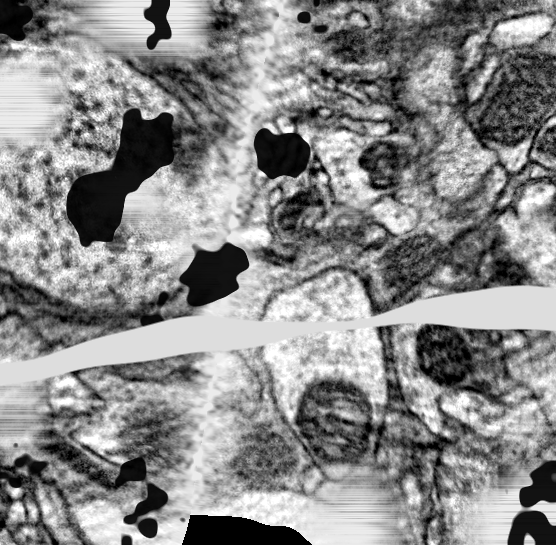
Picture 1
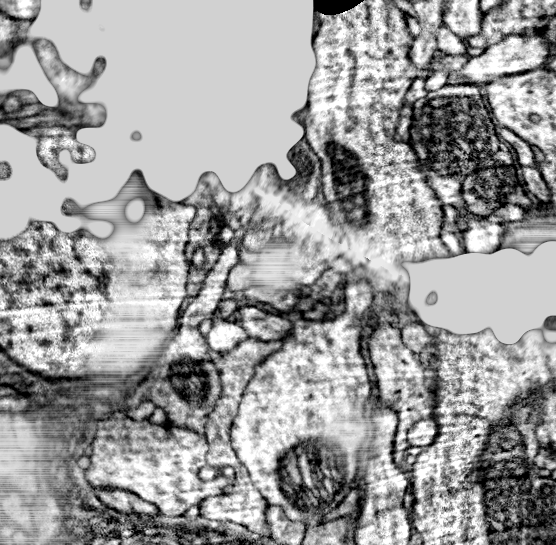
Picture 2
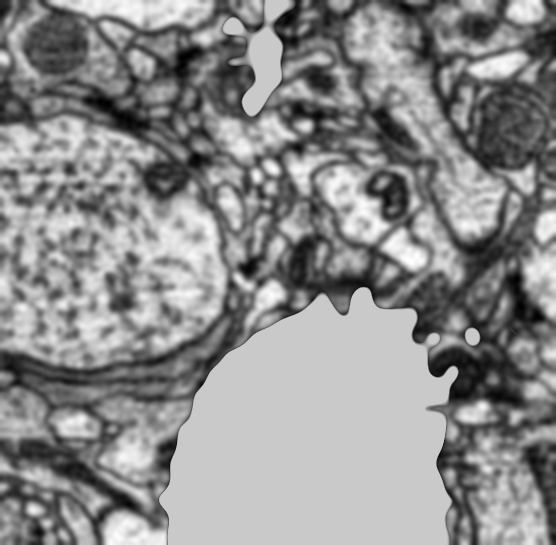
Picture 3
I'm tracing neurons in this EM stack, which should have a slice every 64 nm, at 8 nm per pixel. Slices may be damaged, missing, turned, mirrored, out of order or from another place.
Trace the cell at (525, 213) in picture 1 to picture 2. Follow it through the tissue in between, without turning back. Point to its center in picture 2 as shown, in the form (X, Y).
(481, 239)

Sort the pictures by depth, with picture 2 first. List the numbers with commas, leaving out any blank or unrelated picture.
2, 3, 1

